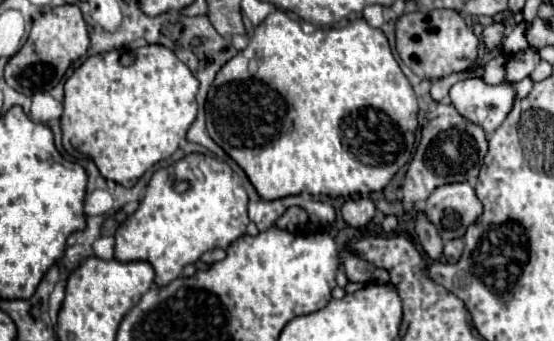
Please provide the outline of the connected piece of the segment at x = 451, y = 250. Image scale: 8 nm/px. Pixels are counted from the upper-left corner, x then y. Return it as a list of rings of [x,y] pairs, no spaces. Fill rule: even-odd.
[[[453,239],[453,241],[449,241],[447,245],[445,245],[445,257],[447,257],[447,261],[451,263],[451,265],[455,265],[457,261],[459,261],[459,257],[461,257],[461,253],[463,253],[463,241],[461,239]]]

